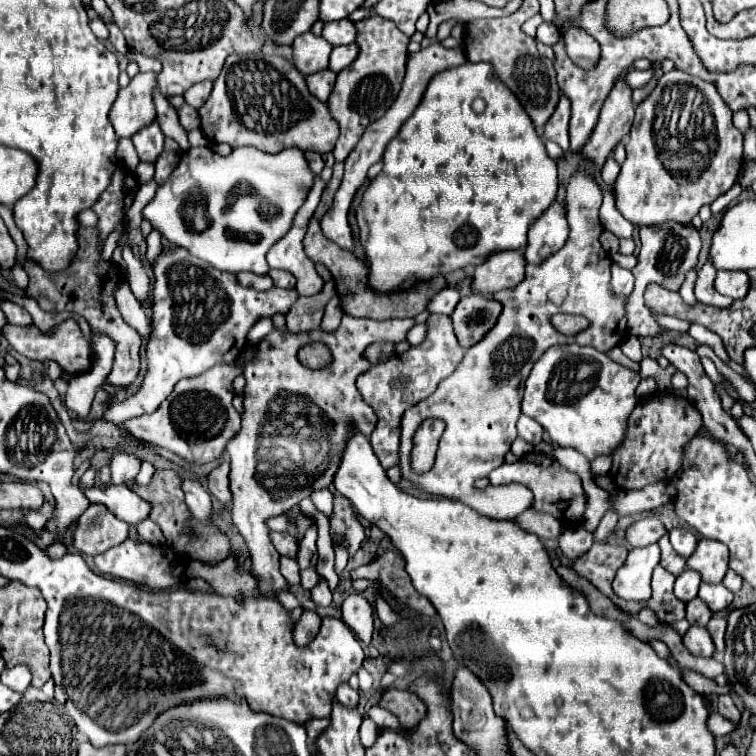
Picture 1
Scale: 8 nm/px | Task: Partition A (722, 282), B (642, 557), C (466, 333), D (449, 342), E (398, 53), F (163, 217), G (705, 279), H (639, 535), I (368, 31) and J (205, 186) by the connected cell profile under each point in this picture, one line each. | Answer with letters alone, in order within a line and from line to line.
A
B
C
D
E I
F J
G
H

